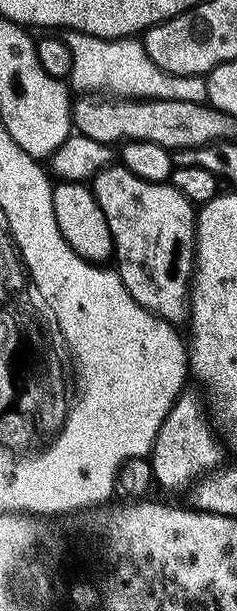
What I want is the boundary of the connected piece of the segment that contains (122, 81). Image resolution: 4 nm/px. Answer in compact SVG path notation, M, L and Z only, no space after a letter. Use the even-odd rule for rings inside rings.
M65 29L61 40L71 52L71 87L82 94L109 94L120 98L142 100L180 100L205 103L208 99L208 82L204 76L170 75L163 71L145 52L143 43L135 37L116 40Z

